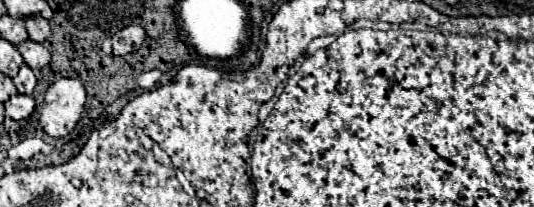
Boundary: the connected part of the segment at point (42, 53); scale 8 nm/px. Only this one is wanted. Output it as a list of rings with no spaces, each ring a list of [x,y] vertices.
[[[25,40],[17,48],[19,48],[25,64],[31,70],[41,70],[43,66],[47,66],[51,62],[51,52],[43,44],[37,44],[33,40]]]

